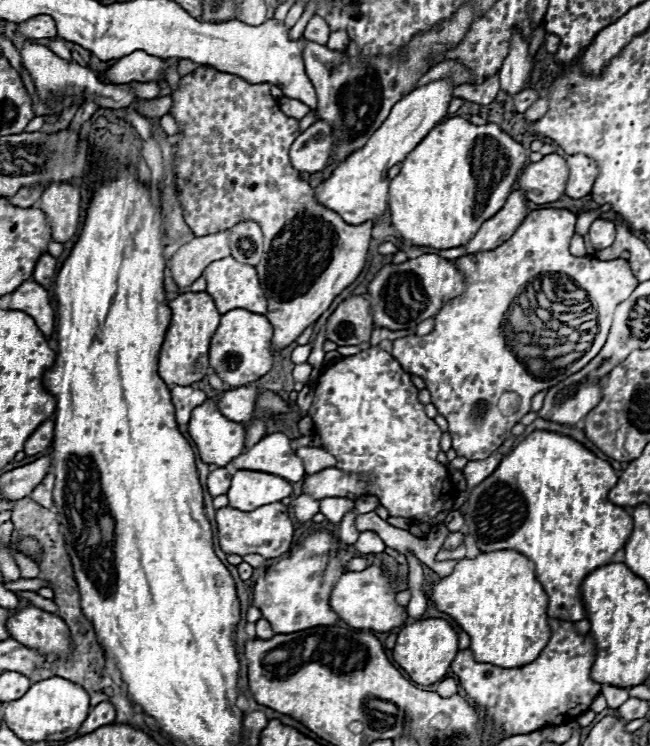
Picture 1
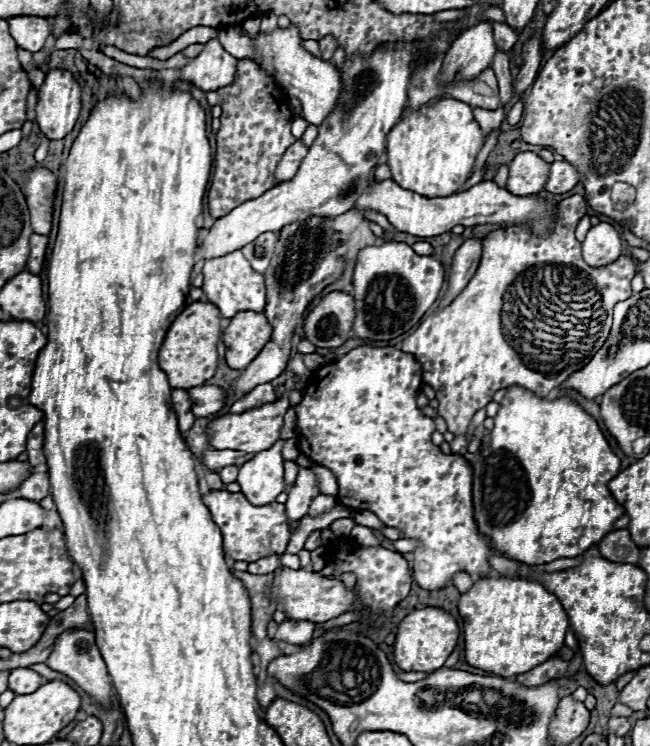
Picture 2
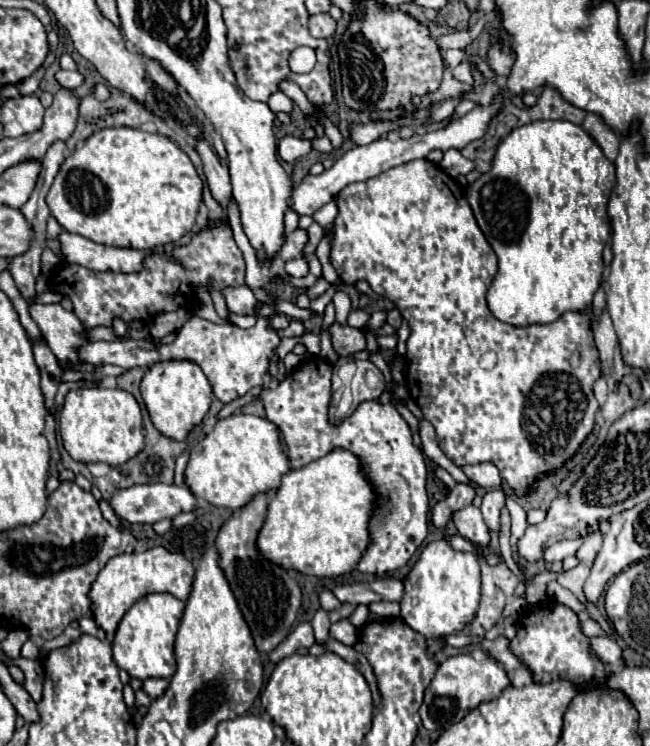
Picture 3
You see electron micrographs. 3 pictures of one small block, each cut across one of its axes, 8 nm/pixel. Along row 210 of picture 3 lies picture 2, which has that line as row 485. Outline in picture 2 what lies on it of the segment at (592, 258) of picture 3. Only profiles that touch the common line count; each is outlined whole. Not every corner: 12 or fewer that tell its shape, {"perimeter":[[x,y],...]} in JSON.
{"perimeter":[[508,386],[474,462],[478,528],[516,562],[580,556],[624,508],[570,396]]}

